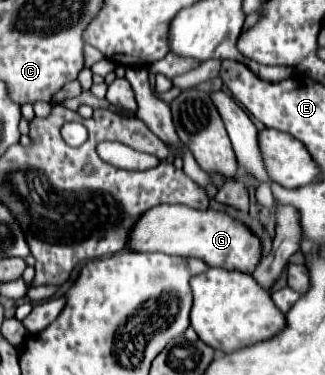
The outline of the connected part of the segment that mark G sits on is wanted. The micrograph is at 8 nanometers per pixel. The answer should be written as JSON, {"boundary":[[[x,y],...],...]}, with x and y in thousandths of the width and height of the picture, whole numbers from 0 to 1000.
{"boundary":[[[495,544],[452,560],[446,581],[409,608],[409,635],[397,656],[422,672],[495,667],[508,677],[545,677],[569,688],[618,688],[637,709],[674,709],[692,720],[735,720],[778,731],[803,699],[809,661],[797,629],[729,581],[711,581],[686,560],[600,560],[563,544]]]}

